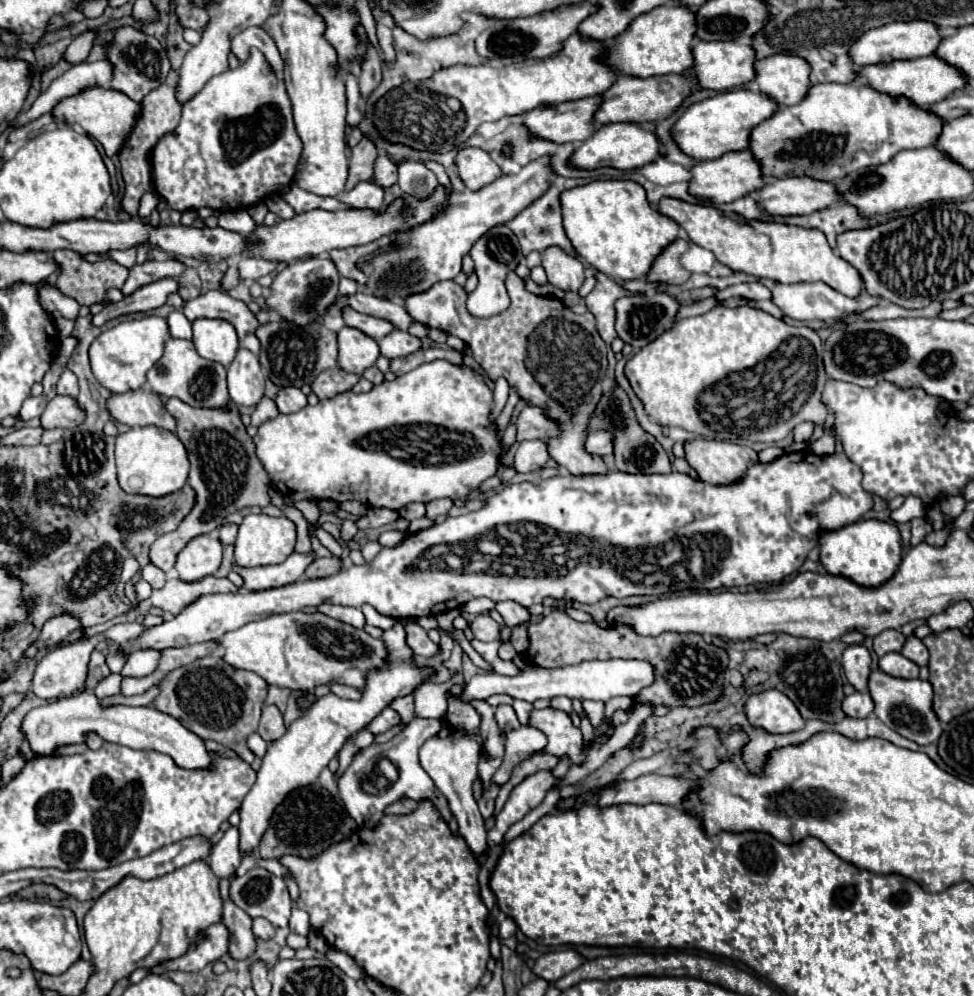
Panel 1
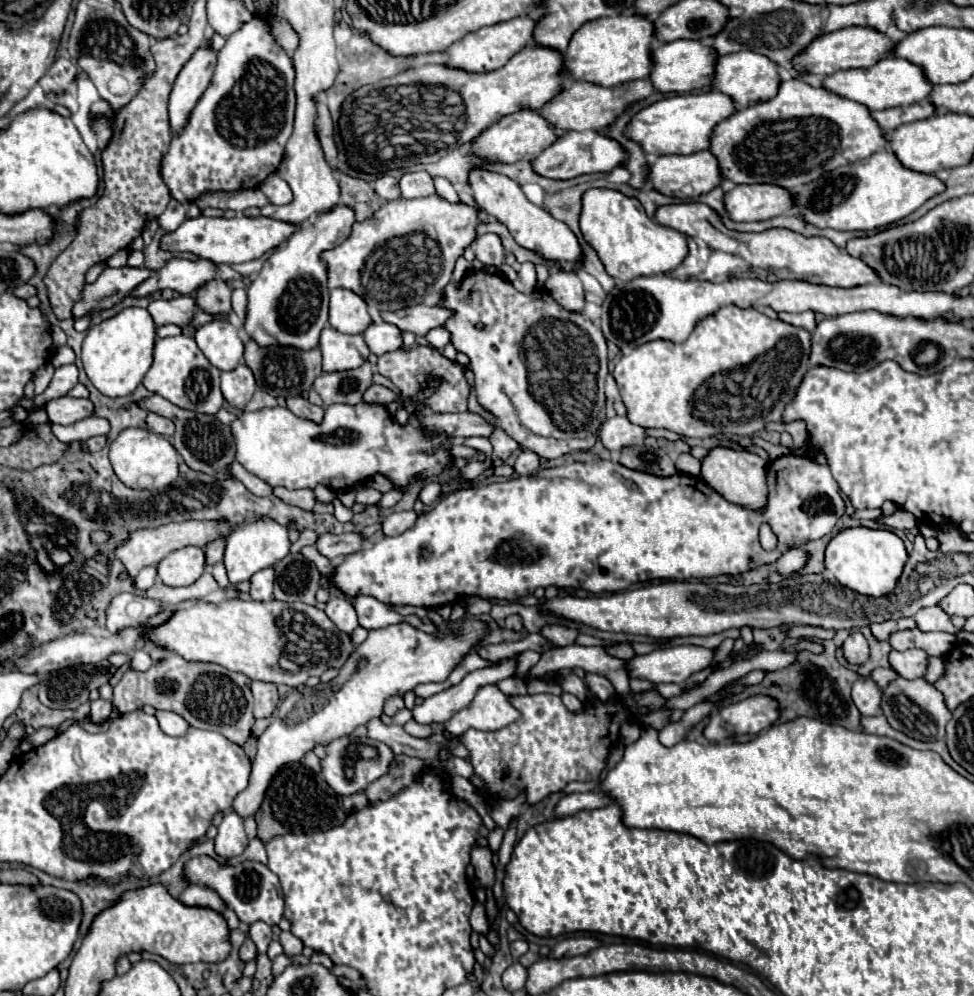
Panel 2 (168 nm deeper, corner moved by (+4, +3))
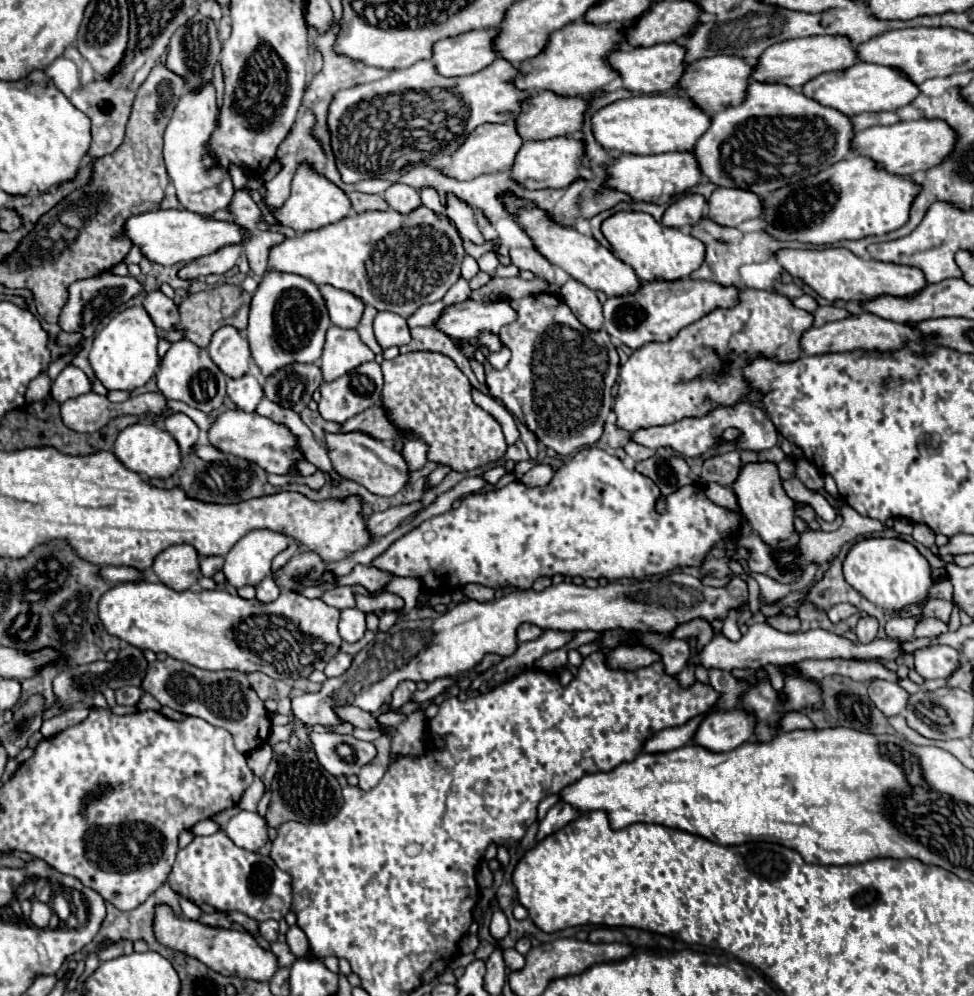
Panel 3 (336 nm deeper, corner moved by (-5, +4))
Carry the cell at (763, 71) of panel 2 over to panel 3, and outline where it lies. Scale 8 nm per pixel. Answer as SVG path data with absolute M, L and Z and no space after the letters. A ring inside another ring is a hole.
M712 56L706 60L694 62L694 66L686 66L686 72L680 80L680 86L688 90L690 98L704 108L704 112L714 114L722 112L734 104L742 104L746 100L746 88L750 86L754 74L754 66L738 56Z

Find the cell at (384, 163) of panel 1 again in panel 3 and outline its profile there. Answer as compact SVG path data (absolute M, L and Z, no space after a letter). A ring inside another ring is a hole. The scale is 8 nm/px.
M392 184L384 194L384 200L398 212L406 214L406 212L412 212L414 208L418 208L422 202L420 202L420 194L418 190L406 186L406 184Z

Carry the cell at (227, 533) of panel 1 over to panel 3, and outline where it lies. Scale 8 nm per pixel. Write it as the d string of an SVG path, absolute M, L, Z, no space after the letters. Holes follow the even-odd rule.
M204 556L200 560L200 568L202 568L204 576L214 576L214 572L222 570L222 564L224 564L222 556Z

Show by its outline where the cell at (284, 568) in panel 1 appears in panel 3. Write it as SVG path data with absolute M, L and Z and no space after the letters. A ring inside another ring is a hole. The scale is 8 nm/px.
M266 576L258 586L256 586L256 598L260 602L274 602L280 594L280 588L274 584L274 580L270 576Z

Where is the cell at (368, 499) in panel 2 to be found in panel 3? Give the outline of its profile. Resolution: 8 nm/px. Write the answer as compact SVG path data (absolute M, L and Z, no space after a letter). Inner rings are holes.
M338 430L338 432L324 432L324 438L326 438L328 456L334 464L334 470L340 476L362 484L376 496L394 496L406 486L408 482L406 462L400 456L400 452L394 450L392 446L380 440L374 440L372 436L366 436L366 432L346 432L344 434Z

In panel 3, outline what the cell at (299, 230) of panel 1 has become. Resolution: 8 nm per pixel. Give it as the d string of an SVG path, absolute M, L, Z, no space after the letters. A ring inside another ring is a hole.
M176 208L176 210L154 210L142 216L132 216L126 222L126 236L136 246L140 246L142 254L152 262L172 266L178 262L190 262L200 256L212 254L224 246L244 244L250 238L250 232L230 220L214 220L184 208Z

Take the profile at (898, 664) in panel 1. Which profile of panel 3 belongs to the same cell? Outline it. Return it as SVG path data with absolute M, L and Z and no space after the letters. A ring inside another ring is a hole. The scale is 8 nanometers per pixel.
M930 646L914 652L914 670L924 678L948 678L958 664L958 652L950 646Z

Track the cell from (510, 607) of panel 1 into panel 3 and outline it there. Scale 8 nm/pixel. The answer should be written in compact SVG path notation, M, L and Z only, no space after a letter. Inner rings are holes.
M520 624L518 626L518 640L520 642L528 642L528 640L536 640L538 636L542 636L542 628L534 626L534 624Z

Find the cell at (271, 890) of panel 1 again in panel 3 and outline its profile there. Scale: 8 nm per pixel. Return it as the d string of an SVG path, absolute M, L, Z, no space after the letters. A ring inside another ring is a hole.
M224 830L212 834L212 836L196 836L192 840L192 844L188 844L184 850L178 852L174 868L168 876L168 884L174 888L174 892L178 892L184 898L190 898L194 902L202 902L202 904L210 904L216 910L222 912L242 912L258 922L264 920L282 920L288 912L290 912L290 900L292 900L292 888L290 888L290 876L280 870L274 860L270 856L262 856L256 852L248 852L242 850L238 846L234 846L234 842L224 834Z

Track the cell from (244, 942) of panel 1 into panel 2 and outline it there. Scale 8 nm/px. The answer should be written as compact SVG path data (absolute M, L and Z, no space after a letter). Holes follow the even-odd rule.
M191 885L187 887L181 895L179 895L179 901L183 905L189 905L189 907L205 907L205 909L213 909L213 911L221 911L225 909L223 901L219 899L219 895L211 889L205 889L205 887L197 887L197 885Z

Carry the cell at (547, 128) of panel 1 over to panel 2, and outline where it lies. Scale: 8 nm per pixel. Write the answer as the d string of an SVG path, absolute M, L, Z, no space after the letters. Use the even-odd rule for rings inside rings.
M517 111L511 113L503 119L499 119L497 123L493 123L489 129L485 129L469 147L469 151L479 157L485 159L489 163L515 163L515 161L529 161L533 157L537 157L537 153L541 153L543 149L547 149L553 141L557 139L557 133L553 133L553 129L549 129L549 123L537 113L537 111Z

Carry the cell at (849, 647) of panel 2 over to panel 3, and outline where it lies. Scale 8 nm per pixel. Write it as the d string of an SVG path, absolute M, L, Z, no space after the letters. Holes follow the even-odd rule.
M864 616L864 618L860 618L860 622L858 622L858 626L856 626L856 636L858 636L858 642L862 642L862 644L868 644L870 640L874 640L876 638L876 632L878 632L878 622L874 620L874 618L868 618L868 616Z

